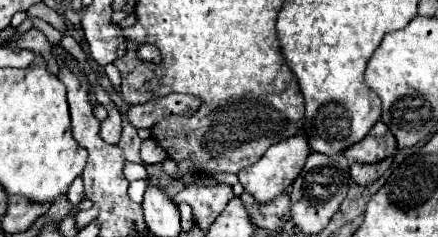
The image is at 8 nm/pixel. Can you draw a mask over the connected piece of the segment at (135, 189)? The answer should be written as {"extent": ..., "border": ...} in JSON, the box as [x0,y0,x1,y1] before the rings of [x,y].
{"extent":[129,181,147,203],"border":[[[133,181],[129,185],[129,199],[135,203],[141,203],[145,189],[147,189],[147,181]]]}

